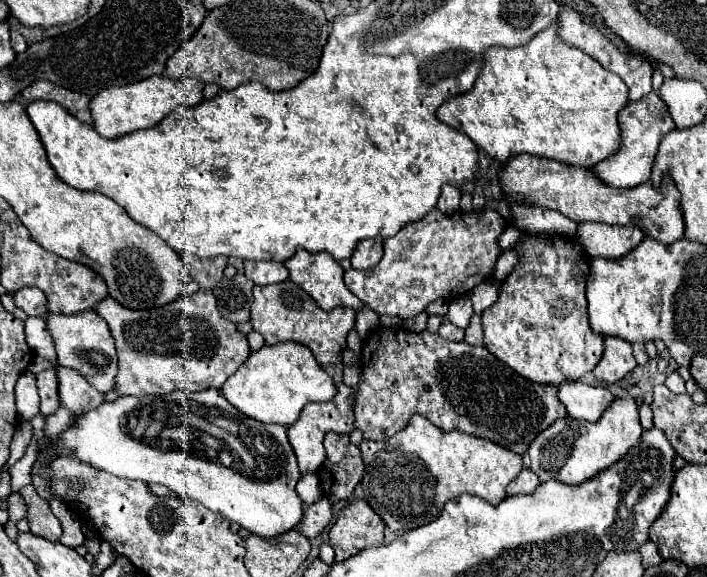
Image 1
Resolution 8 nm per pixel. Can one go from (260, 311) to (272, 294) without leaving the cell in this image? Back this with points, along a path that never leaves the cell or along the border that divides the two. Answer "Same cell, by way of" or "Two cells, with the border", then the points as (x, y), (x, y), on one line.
Same cell, by way of (265, 314)

